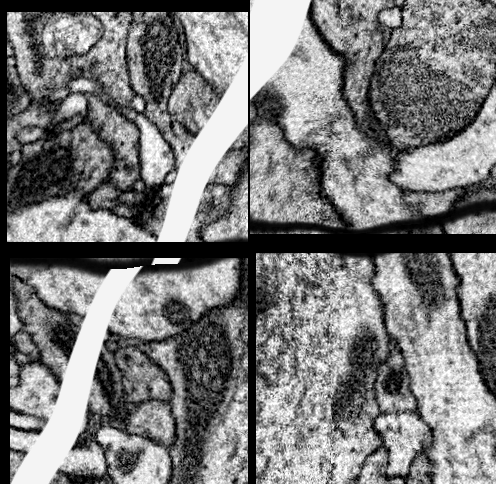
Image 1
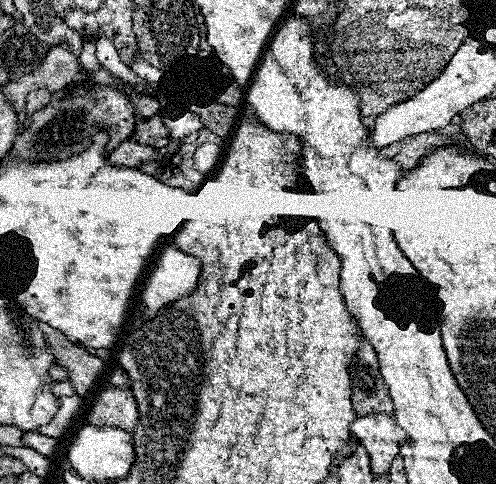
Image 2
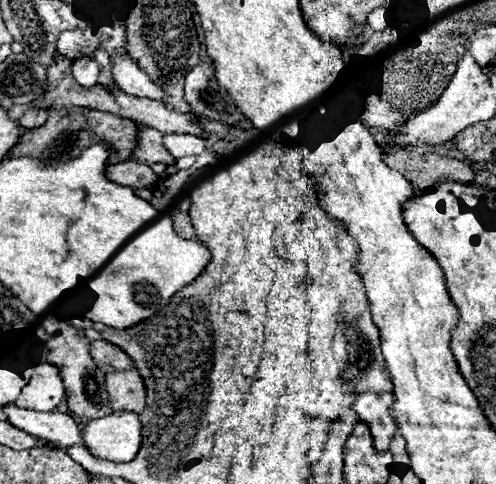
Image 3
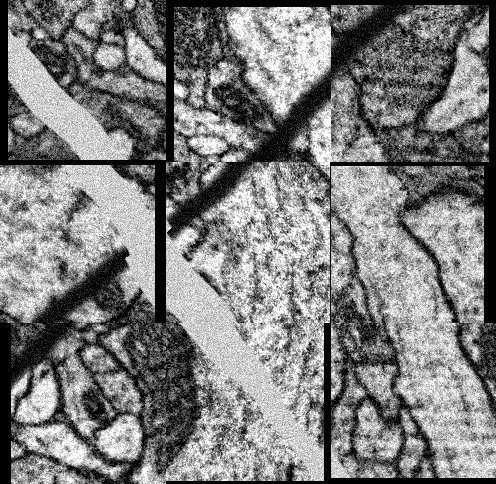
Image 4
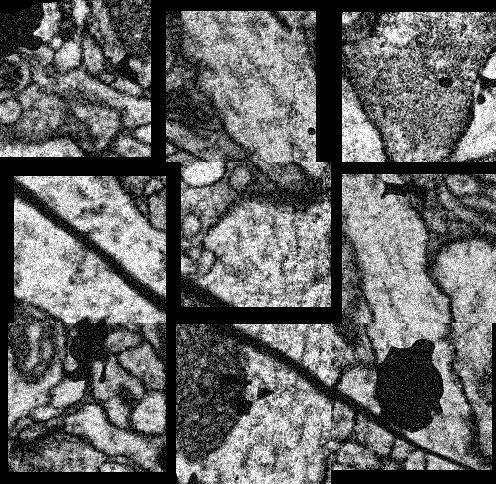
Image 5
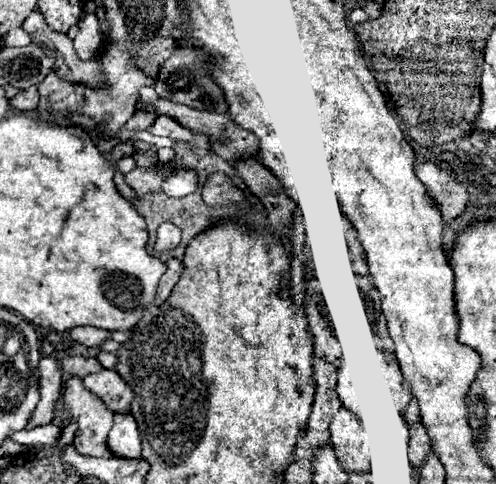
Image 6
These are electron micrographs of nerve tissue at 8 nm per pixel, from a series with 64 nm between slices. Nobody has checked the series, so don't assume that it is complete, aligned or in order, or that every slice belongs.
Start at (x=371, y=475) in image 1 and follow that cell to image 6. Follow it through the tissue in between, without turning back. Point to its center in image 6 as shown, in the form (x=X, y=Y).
(x=354, y=441)

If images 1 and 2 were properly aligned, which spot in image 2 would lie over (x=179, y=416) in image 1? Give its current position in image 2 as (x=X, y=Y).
(x=145, y=411)

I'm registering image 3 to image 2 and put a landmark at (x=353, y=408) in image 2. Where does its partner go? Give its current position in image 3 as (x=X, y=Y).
(x=356, y=392)

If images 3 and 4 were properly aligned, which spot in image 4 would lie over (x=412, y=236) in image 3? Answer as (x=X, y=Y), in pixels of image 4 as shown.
(x=404, y=231)

